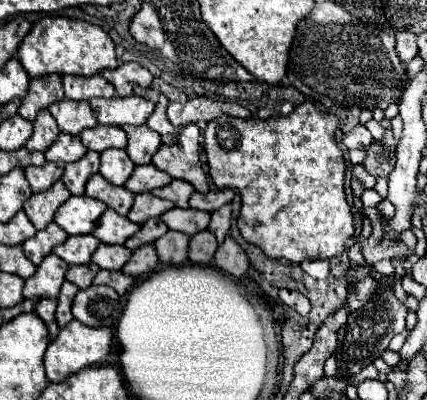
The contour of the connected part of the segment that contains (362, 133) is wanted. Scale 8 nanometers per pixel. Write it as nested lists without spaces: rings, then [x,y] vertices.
[[[358,125],[358,127],[352,129],[350,133],[346,133],[344,139],[342,139],[342,143],[344,143],[348,149],[364,149],[364,147],[368,147],[372,141],[374,141],[374,139],[372,139],[370,131],[368,131],[364,125]]]

